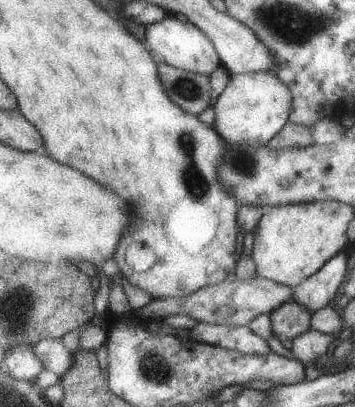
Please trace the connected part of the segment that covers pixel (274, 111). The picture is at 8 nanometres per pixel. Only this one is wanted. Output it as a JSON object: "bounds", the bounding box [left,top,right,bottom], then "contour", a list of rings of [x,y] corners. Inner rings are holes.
{"bounds":[213,71,291,146],"contour":[[[271,71],[231,75],[229,84],[215,99],[216,121],[213,126],[229,146],[243,143],[267,145],[288,123],[291,99],[287,85]]]}

